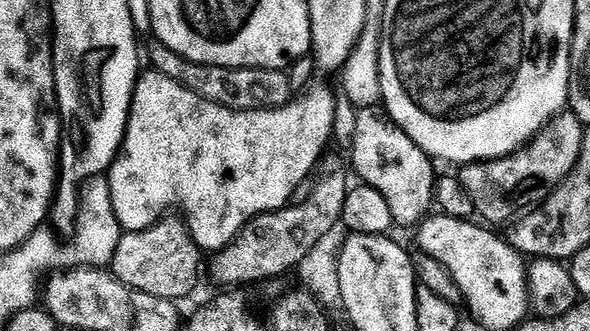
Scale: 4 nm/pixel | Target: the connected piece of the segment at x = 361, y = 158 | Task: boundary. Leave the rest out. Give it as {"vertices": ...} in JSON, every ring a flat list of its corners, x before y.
{"vertices":[[383,106,361,108,355,113,356,129,352,132,352,164,361,176,363,183,369,188,378,190,387,200,392,214,393,225,415,229,427,219,434,208,436,198,436,181,438,172,432,169,433,157,427,156,406,133,388,115]]}

